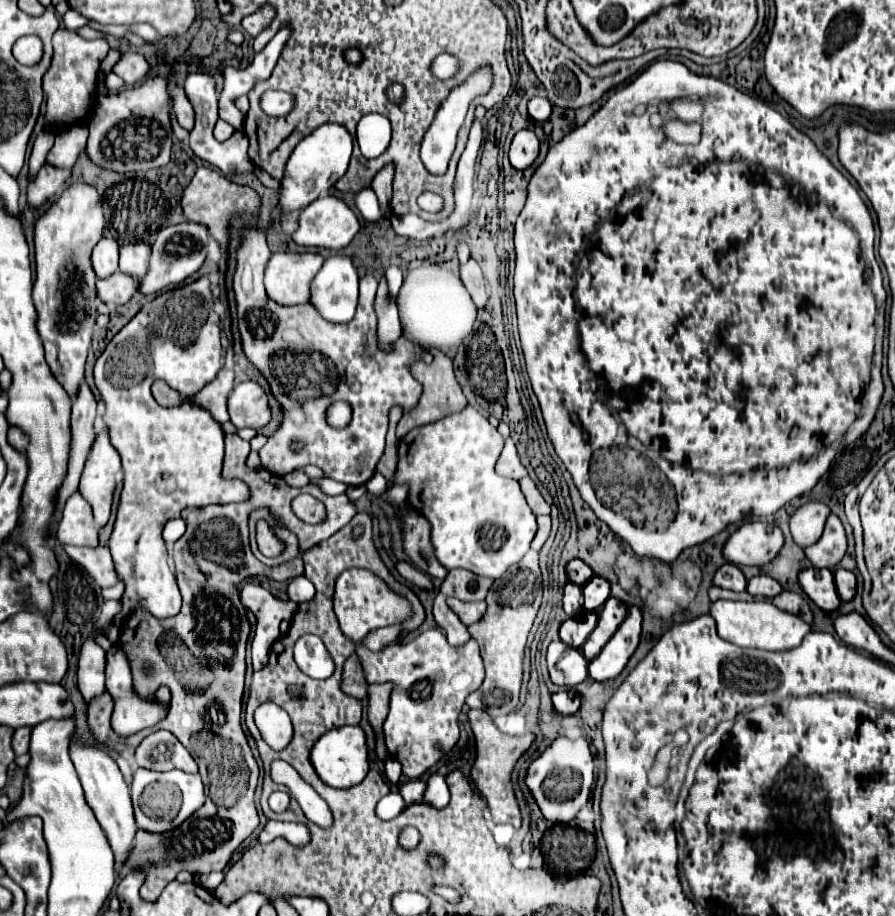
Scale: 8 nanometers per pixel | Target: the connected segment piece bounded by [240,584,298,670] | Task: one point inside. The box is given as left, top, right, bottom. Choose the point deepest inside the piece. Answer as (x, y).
(270, 611)

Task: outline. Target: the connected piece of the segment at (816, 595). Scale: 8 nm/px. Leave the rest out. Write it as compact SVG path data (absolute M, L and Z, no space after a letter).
M806 568L800 572L798 576L800 586L804 588L804 592L816 602L816 606L820 606L826 612L834 612L840 608L842 600L836 592L834 586L834 576L830 570L818 570L818 568Z

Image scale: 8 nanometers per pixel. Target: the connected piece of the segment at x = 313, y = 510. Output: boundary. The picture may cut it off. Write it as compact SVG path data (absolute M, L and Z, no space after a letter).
M310 494L298 496L296 504L294 504L294 510L298 510L298 516L326 516L324 504Z

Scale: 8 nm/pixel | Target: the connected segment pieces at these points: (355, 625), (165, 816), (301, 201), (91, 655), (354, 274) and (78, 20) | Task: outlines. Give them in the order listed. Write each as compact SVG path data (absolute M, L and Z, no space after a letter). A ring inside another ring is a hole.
M350 568L350 570L344 570L336 582L334 612L340 620L342 632L356 642L356 640L362 640L374 628L388 626L388 624L402 624L412 616L412 606L406 598L394 592L382 578L378 578L370 570Z
M138 768L132 782L132 804L136 814L136 824L144 832L160 834L172 832L180 828L184 820L188 820L198 808L204 806L204 786L198 774L188 774L180 770L170 772L154 772L146 768ZM180 790L180 794L178 794Z
M322 124L312 134L308 134L292 152L286 174L282 178L282 192L280 192L280 206L282 210L298 210L318 196L330 192L330 188L344 176L352 154L352 138L348 130L340 124Z
M86 640L80 650L80 662L78 662L78 672L76 672L78 690L86 704L106 694L104 666L106 666L106 652L96 642Z
M334 254L326 258L324 268L312 282L310 302L330 322L348 322L354 318L358 300L358 270L354 258Z
M68 10L68 12L64 14L64 26L68 30L78 30L78 28L82 28L82 26L88 26L88 19L75 10Z

